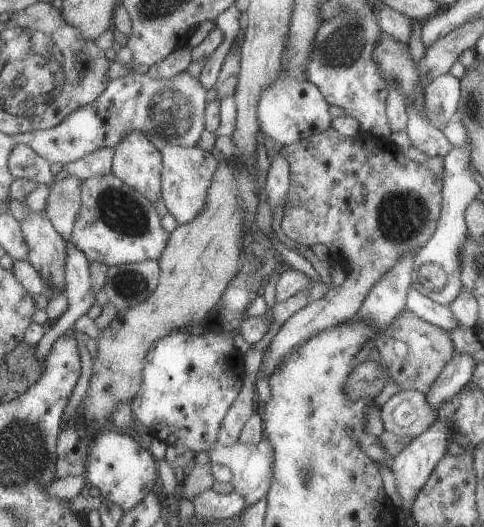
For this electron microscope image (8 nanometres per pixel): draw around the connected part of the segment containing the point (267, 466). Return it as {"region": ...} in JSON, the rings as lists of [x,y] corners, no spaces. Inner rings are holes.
{"region":[[[264,434],[257,444],[252,445],[237,441],[233,446],[224,447],[216,443],[215,446],[212,446],[212,449],[207,451],[207,454],[211,463],[224,465],[230,469],[232,477],[229,487],[236,495],[241,497],[245,505],[244,508],[267,496],[273,476],[273,451]]]}

